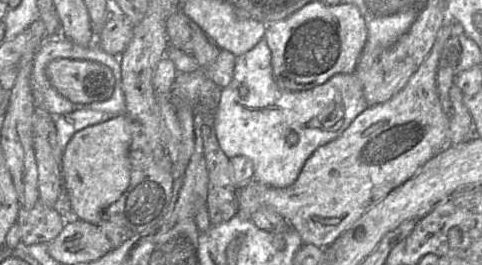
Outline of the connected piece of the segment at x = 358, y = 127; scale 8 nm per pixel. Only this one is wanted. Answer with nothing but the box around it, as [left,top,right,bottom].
[238,16,455,248]

